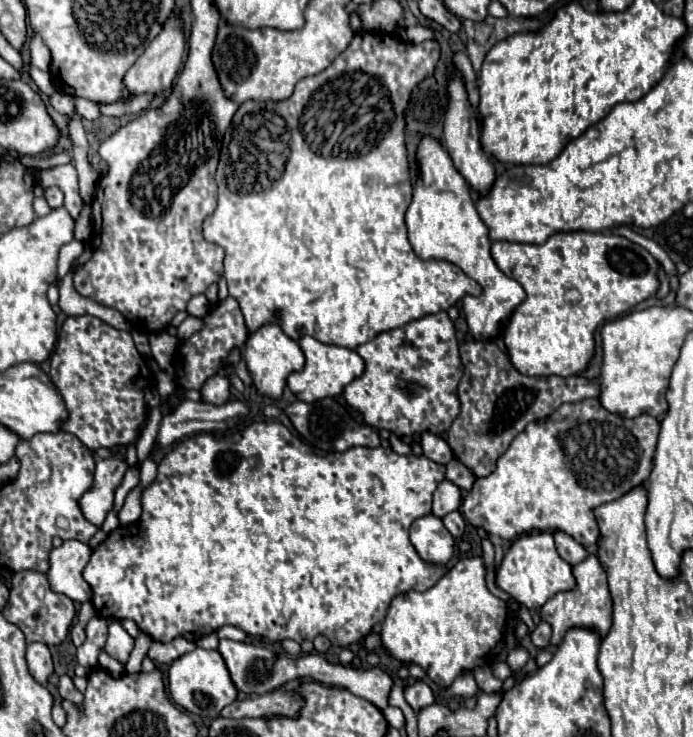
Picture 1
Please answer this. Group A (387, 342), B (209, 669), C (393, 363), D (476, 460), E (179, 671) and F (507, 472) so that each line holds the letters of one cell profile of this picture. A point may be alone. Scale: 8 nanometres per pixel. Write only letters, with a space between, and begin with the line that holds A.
A C
B E
D
F

